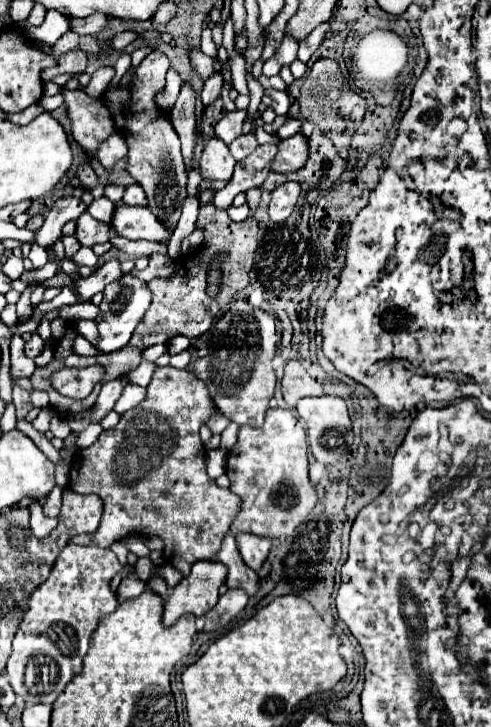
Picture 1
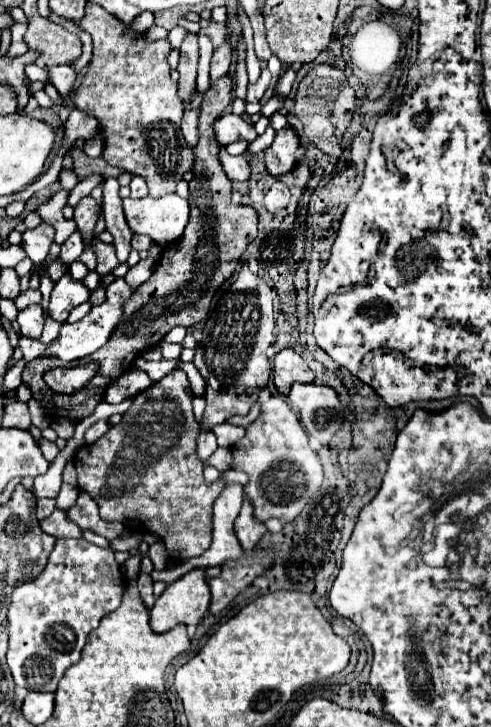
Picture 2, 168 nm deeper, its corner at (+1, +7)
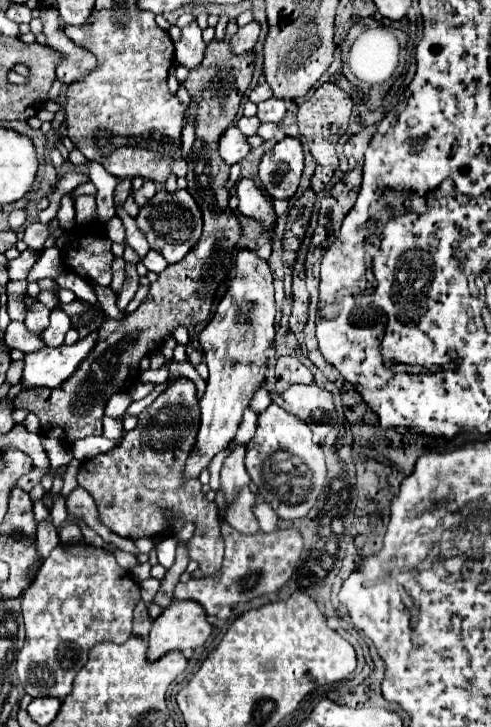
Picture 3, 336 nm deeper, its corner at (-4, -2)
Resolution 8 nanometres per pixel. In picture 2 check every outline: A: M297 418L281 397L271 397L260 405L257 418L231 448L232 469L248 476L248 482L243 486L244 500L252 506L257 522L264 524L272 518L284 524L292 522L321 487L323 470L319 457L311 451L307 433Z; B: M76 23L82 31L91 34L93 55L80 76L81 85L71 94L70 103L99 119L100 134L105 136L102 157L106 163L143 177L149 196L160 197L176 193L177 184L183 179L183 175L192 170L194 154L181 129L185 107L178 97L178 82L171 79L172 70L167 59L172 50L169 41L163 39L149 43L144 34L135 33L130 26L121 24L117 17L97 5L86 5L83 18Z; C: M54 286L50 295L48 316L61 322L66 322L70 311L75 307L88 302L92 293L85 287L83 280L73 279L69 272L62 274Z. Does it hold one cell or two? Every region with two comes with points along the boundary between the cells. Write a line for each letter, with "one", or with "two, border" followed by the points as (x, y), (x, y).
A: one
B: one
C: one

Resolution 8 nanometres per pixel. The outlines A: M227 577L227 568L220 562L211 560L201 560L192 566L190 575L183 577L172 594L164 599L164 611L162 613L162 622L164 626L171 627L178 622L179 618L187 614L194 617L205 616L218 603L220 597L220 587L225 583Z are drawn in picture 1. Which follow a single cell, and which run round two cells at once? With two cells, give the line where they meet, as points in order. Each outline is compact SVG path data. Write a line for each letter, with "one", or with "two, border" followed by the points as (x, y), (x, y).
A: one

